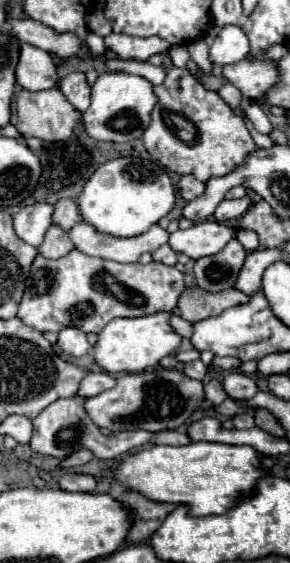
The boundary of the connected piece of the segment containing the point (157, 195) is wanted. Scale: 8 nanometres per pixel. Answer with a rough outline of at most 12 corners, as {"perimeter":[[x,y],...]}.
{"perimeter":[[115,158],[79,194],[85,222],[129,238],[175,206],[153,160]]}

